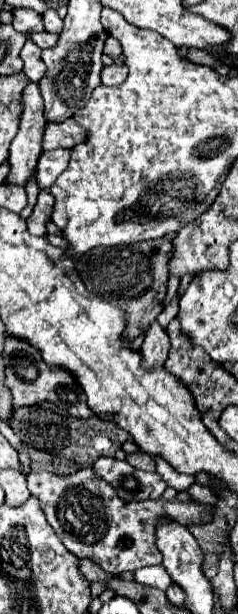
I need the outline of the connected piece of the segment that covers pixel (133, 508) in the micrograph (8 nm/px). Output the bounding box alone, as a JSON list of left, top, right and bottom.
[28,467,210,575]

